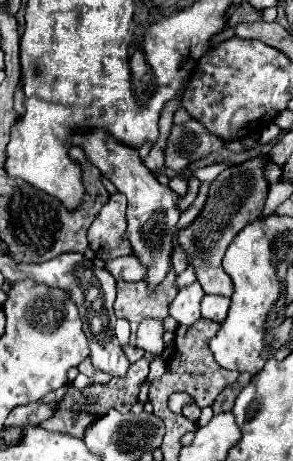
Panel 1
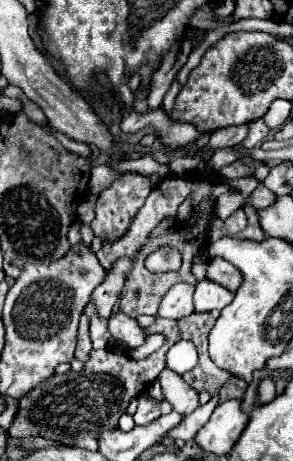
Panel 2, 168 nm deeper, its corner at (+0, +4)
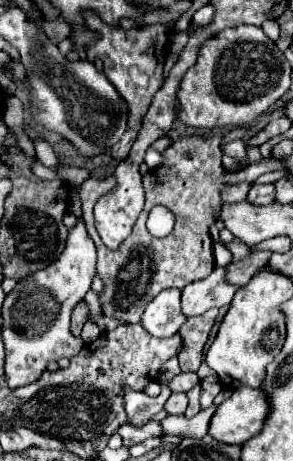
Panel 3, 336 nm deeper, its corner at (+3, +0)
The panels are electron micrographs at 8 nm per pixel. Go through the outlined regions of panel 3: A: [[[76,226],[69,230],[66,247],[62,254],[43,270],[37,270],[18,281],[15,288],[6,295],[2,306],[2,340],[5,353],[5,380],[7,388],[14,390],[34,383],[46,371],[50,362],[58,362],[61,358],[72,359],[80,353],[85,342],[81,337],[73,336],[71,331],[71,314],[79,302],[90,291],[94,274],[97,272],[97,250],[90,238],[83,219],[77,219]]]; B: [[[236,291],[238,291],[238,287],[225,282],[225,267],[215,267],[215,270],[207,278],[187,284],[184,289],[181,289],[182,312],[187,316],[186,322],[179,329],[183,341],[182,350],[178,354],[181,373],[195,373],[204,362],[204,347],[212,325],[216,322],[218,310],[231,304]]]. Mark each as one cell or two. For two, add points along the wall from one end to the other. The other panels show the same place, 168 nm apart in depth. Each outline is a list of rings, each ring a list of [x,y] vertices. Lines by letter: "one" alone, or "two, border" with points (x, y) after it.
A: one
B: two, border (218, 309), (213, 307), (205, 312), (187, 317)

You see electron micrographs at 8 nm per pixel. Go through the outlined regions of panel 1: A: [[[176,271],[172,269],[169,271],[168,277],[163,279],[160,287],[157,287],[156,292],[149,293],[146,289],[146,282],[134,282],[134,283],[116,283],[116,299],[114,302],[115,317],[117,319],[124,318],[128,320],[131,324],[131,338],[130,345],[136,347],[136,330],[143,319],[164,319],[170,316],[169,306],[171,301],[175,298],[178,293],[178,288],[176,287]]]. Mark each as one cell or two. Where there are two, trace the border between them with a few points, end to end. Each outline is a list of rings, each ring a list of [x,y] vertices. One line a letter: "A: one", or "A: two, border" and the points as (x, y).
A: one

